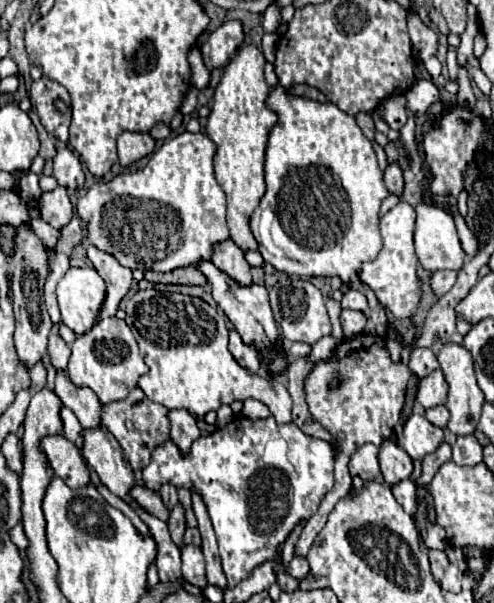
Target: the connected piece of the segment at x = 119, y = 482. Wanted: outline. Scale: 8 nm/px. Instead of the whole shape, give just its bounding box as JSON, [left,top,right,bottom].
[81,428,135,502]

